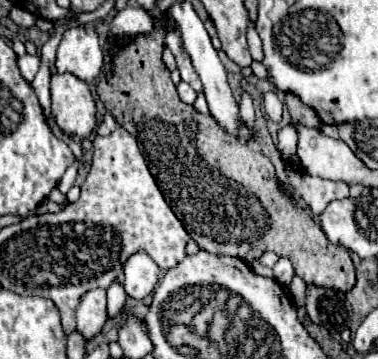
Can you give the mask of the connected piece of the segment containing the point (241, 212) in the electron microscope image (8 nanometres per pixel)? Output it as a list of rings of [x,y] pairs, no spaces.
[[[154,16],[152,32],[146,36],[134,36],[134,40],[128,40],[124,46],[116,46],[112,50],[112,74],[98,80],[96,92],[106,110],[122,128],[126,128],[130,134],[132,126],[136,128],[136,140],[142,148],[150,174],[156,178],[158,188],[178,220],[184,224],[190,238],[206,252],[236,256],[246,264],[258,260],[262,252],[272,250],[278,256],[290,258],[296,274],[306,284],[348,292],[356,282],[354,264],[348,250],[330,244],[320,224],[316,224],[306,210],[300,210],[296,204],[292,204],[276,180],[272,162],[262,152],[240,142],[236,136],[226,134],[210,114],[200,114],[194,110],[194,106],[188,106],[178,98],[170,72],[162,68],[162,40],[164,30],[160,28],[160,18]]]

